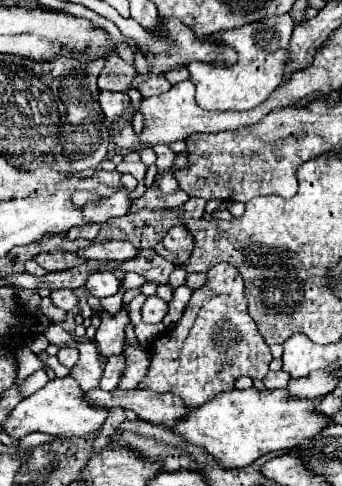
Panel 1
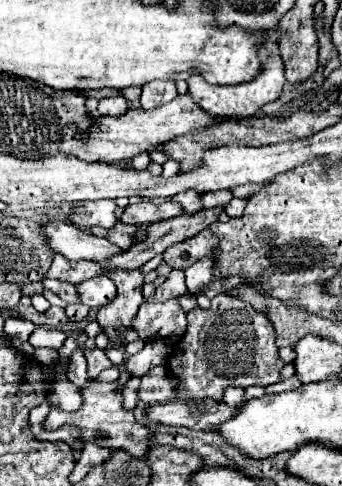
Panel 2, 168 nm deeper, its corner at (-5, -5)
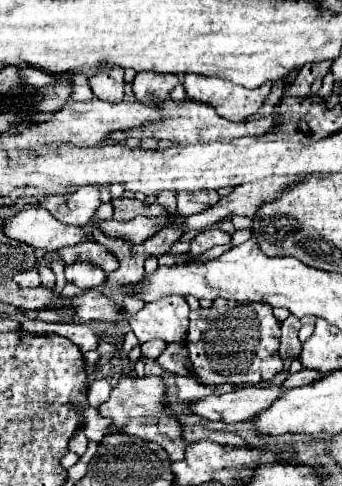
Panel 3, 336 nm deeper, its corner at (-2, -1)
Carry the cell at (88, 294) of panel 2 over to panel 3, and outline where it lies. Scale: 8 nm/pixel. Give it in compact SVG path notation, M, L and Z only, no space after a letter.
M76 262L66 266L66 280L80 288L96 288L106 280L106 272L88 262Z

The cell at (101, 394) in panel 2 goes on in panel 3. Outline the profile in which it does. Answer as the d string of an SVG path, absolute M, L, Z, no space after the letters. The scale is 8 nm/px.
M122 376L118 386L110 394L110 400L104 402L98 410L102 416L110 416L114 420L110 432L126 432L144 440L152 440L168 452L170 460L182 460L186 448L186 442L182 438L182 424L178 422L176 416L172 416L166 404L168 404L166 386L160 376L144 376L144 378Z

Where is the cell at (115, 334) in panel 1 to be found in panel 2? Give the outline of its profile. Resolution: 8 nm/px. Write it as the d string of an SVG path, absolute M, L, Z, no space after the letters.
M135 270L135 272L111 272L109 278L117 286L117 296L111 304L99 308L97 322L105 330L109 342L121 346L123 340L119 328L131 328L137 308L143 302L141 288L145 276L139 270Z

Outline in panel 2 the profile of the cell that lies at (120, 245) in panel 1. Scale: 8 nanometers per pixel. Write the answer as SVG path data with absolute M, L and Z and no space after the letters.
M51 220L51 222L43 224L43 232L45 232L51 248L57 254L63 254L65 258L69 258L73 262L79 262L79 260L105 262L107 258L123 252L119 246L111 244L109 240L83 232L63 220Z

